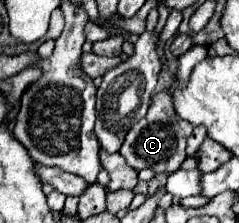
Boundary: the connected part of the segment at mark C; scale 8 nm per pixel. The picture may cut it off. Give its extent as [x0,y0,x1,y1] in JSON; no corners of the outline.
[121,92,193,174]

